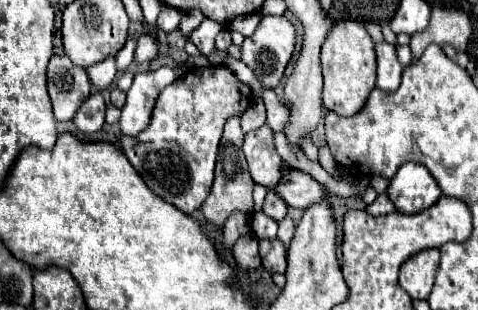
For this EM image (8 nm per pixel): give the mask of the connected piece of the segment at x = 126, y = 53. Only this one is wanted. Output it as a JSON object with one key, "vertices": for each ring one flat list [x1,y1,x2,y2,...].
{"vertices":[[129,37,129,41,125,43,125,47,117,53,115,63,117,63,117,71,119,71,119,73,127,71,127,67,131,65,131,61,133,61,133,51,135,51,135,43,137,43,137,39,135,39,135,37]]}

